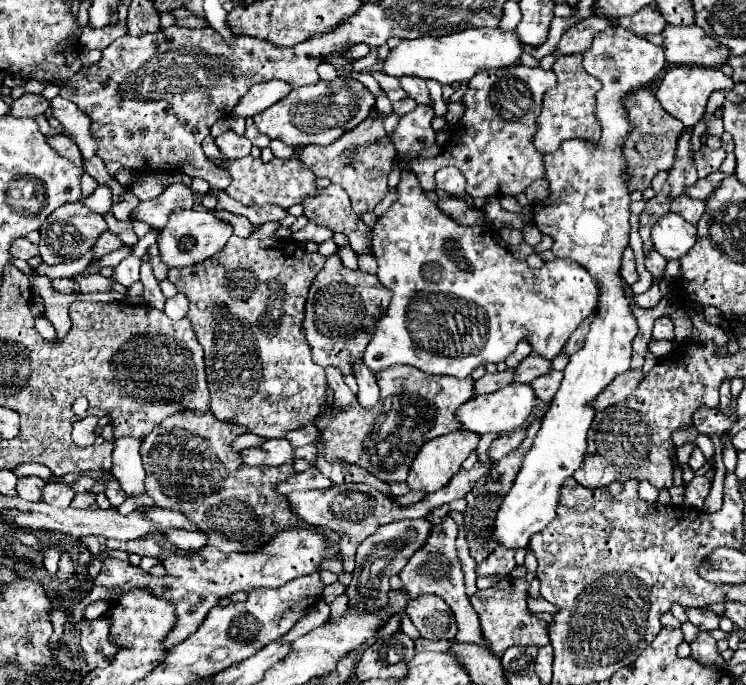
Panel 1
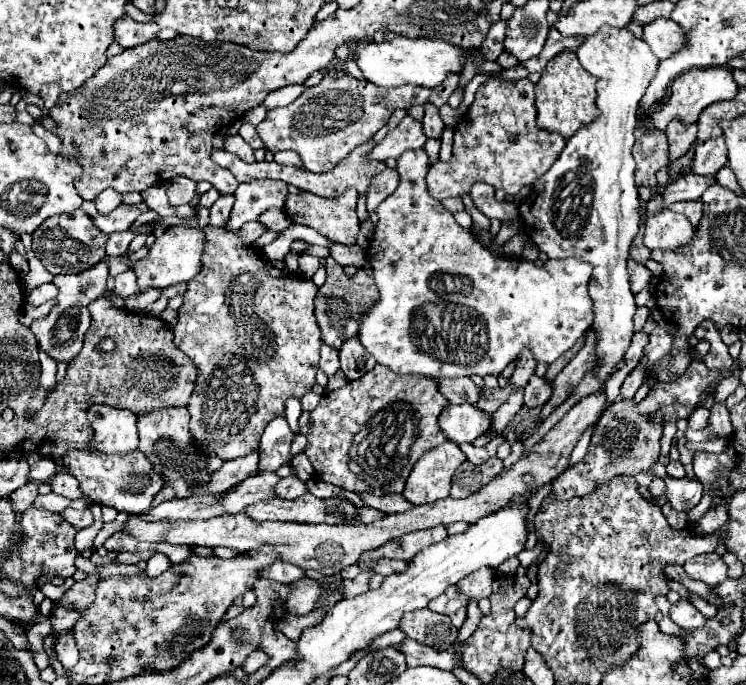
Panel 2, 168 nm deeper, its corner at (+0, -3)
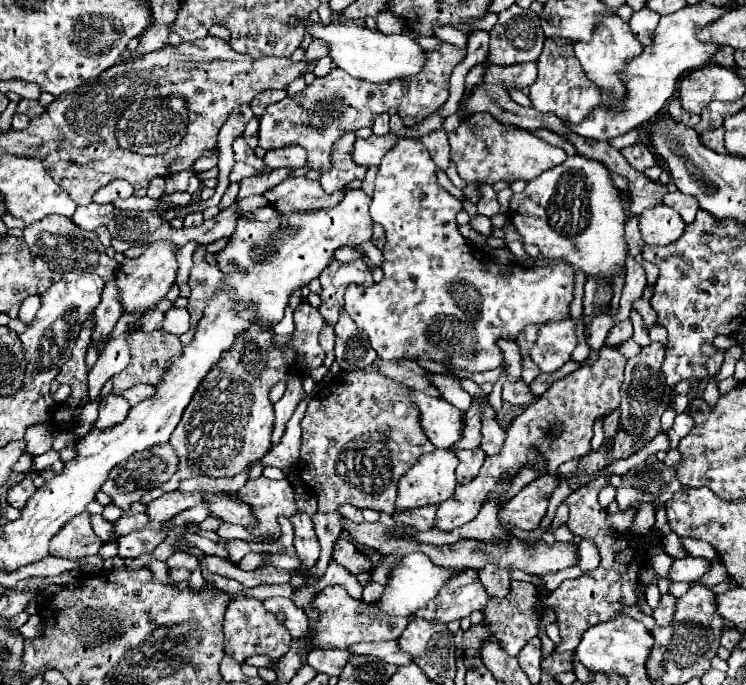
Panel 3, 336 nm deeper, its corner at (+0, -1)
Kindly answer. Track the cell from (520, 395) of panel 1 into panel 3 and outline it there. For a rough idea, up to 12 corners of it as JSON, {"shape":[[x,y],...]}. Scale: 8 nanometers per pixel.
{"shape":[[412,391],[424,433],[438,449],[462,437],[464,411]]}

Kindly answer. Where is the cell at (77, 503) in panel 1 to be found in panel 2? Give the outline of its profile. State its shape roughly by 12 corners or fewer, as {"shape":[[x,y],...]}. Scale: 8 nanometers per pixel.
{"shape":[[66,507],[60,515],[76,529],[90,527],[90,509]]}

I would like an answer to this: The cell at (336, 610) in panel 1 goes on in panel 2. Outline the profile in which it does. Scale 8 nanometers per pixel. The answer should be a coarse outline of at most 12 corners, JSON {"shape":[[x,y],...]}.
{"shape":[[370,571],[342,581],[344,597],[366,593]]}

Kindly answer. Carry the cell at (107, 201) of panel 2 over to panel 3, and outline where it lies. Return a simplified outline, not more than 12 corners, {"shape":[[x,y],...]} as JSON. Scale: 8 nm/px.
{"shape":[[122,179],[96,191],[94,203],[128,199],[134,189]]}

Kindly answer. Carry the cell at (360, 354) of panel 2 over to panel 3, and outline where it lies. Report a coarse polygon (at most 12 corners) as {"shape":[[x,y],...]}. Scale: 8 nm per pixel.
{"shape":[[346,311],[336,325],[336,363],[356,371],[376,361]]}

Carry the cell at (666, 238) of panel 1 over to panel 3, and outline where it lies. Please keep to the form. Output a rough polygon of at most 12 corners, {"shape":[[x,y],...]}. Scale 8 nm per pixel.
{"shape":[[668,205],[640,215],[648,245],[670,245],[686,223]]}

